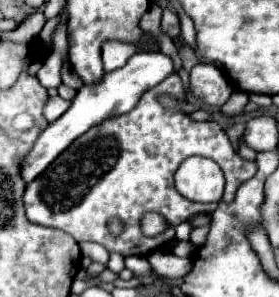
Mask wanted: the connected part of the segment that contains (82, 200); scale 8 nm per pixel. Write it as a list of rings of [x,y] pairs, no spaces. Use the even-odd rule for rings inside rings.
[[[171,74],[169,78],[165,78],[155,88],[147,90],[131,112],[127,112],[123,116],[117,116],[117,118],[103,120],[101,124],[93,126],[87,134],[79,136],[65,152],[61,152],[55,158],[55,162],[27,186],[27,190],[23,194],[23,204],[25,204],[25,212],[27,212],[29,222],[43,224],[43,226],[55,226],[55,228],[71,234],[77,242],[91,240],[91,242],[103,244],[109,252],[119,252],[123,256],[147,256],[149,252],[153,252],[153,250],[157,250],[161,246],[167,246],[169,240],[175,238],[175,226],[185,222],[191,214],[195,214],[195,212],[213,212],[217,208],[217,204],[191,202],[191,200],[183,198],[177,192],[175,182],[173,182],[173,174],[177,172],[179,164],[189,156],[207,156],[207,158],[215,160],[221,166],[221,170],[225,174],[223,202],[231,202],[235,190],[239,188],[239,184],[249,180],[255,174],[257,164],[243,160],[233,150],[233,146],[229,144],[227,134],[223,132],[223,128],[219,124],[215,124],[215,122],[195,122],[185,112],[165,110],[157,102],[157,96],[161,92],[167,92],[167,94],[177,96],[181,100],[185,100],[185,96],[187,96],[187,90],[185,90],[181,78]],[[147,212],[159,212],[165,218],[167,228],[161,234],[145,236],[141,232],[141,218]],[[113,218],[117,218],[123,224],[123,230],[121,230],[119,236],[113,236],[111,230],[109,230],[109,222]]]

